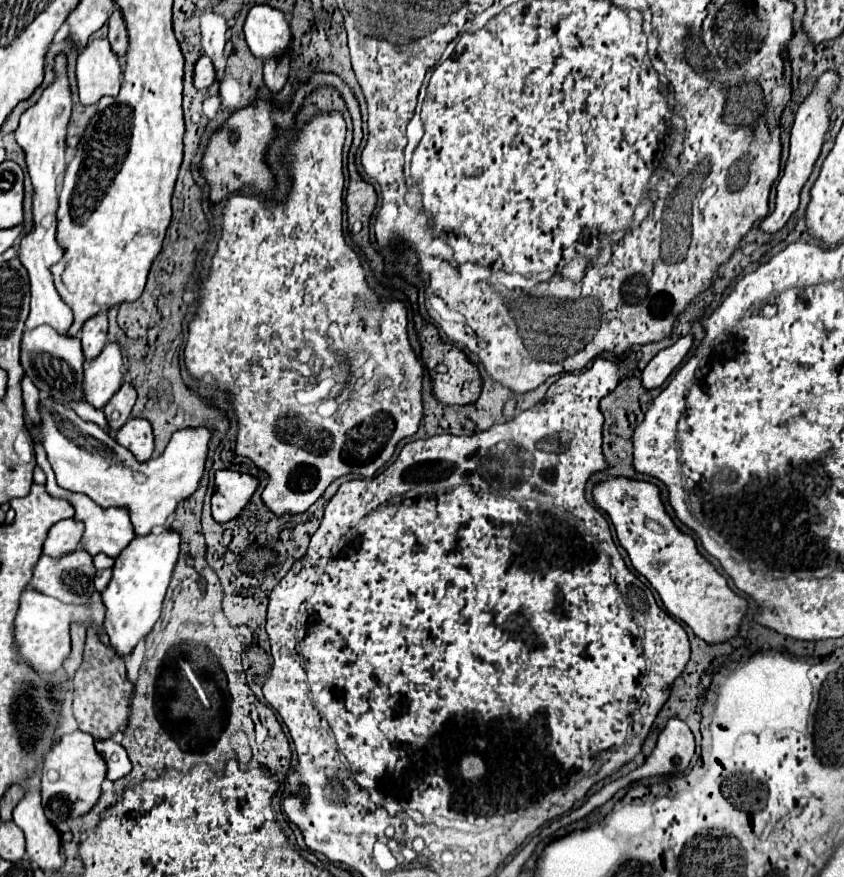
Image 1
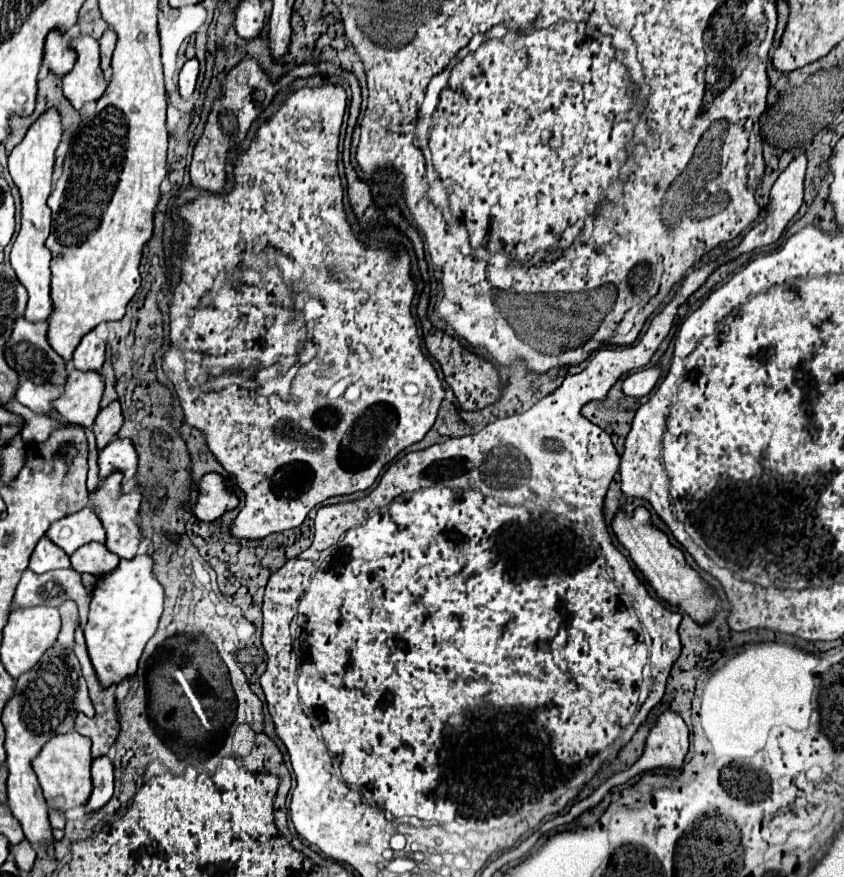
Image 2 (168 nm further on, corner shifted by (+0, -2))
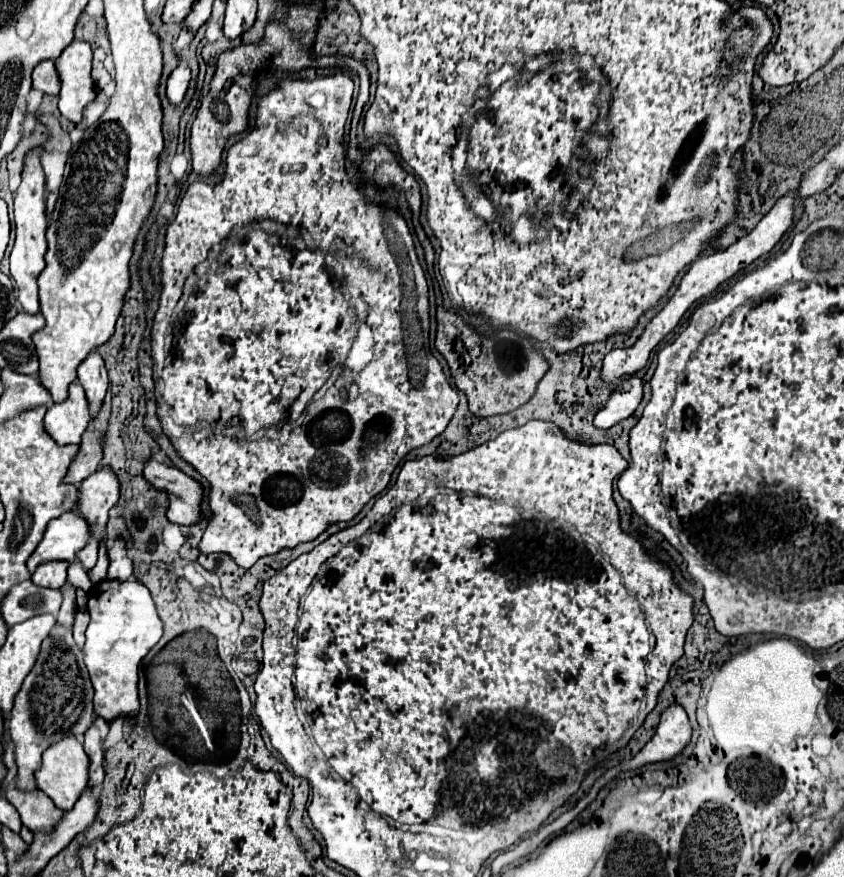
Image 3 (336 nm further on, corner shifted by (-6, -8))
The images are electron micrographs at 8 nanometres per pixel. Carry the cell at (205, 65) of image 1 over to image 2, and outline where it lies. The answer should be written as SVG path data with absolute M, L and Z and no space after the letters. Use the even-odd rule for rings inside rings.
M192 58L192 60L188 60L188 62L182 66L180 76L178 76L178 88L180 88L180 96L182 96L182 98L188 98L188 96L194 92L196 78L198 78L198 60Z

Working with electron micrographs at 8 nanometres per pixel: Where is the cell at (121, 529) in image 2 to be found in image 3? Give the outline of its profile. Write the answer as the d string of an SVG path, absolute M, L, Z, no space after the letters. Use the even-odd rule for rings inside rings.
M120 536L116 538L114 546L108 550L110 556L110 568L108 568L108 578L110 580L126 580L132 576L132 560L128 558L128 550L126 550L126 540Z

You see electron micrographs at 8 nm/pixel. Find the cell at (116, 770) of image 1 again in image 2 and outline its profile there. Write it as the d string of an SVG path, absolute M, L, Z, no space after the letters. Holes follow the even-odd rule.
M102 756L92 762L92 796L88 798L88 804L84 810L90 814L94 810L100 810L114 792L114 766L112 762Z

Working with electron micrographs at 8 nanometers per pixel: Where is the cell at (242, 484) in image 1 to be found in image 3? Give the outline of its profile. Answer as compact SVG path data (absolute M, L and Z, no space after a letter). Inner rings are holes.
M150 460L146 464L144 474L152 486L168 490L168 494L170 494L168 520L170 522L192 526L204 518L202 508L200 508L204 488L200 482L196 482L194 478L190 478L188 474L184 474L178 468L170 468L156 460Z

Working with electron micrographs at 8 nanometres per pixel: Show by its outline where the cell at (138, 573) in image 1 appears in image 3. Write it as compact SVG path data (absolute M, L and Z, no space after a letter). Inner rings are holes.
M136 578L120 580L104 580L94 584L88 592L88 612L90 624L86 630L84 644L84 662L94 686L94 710L98 716L106 720L114 720L118 716L136 716L138 714L138 666L142 658L150 652L150 648L162 638L162 622L156 614L156 606L150 590Z

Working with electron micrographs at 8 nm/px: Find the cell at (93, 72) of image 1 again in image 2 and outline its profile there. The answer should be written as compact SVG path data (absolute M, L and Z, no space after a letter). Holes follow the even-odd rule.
M76 36L70 40L70 48L76 52L76 64L62 78L62 94L68 102L80 110L84 102L98 100L108 82L100 72L100 52L98 42L92 36Z

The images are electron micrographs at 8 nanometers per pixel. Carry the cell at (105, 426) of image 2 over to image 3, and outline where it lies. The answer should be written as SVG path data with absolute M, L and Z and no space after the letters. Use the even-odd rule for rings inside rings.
M88 428L86 436L82 436L78 458L72 462L66 482L80 484L84 478L88 478L92 472L96 472L98 464L104 456L104 436L98 436L96 430Z

